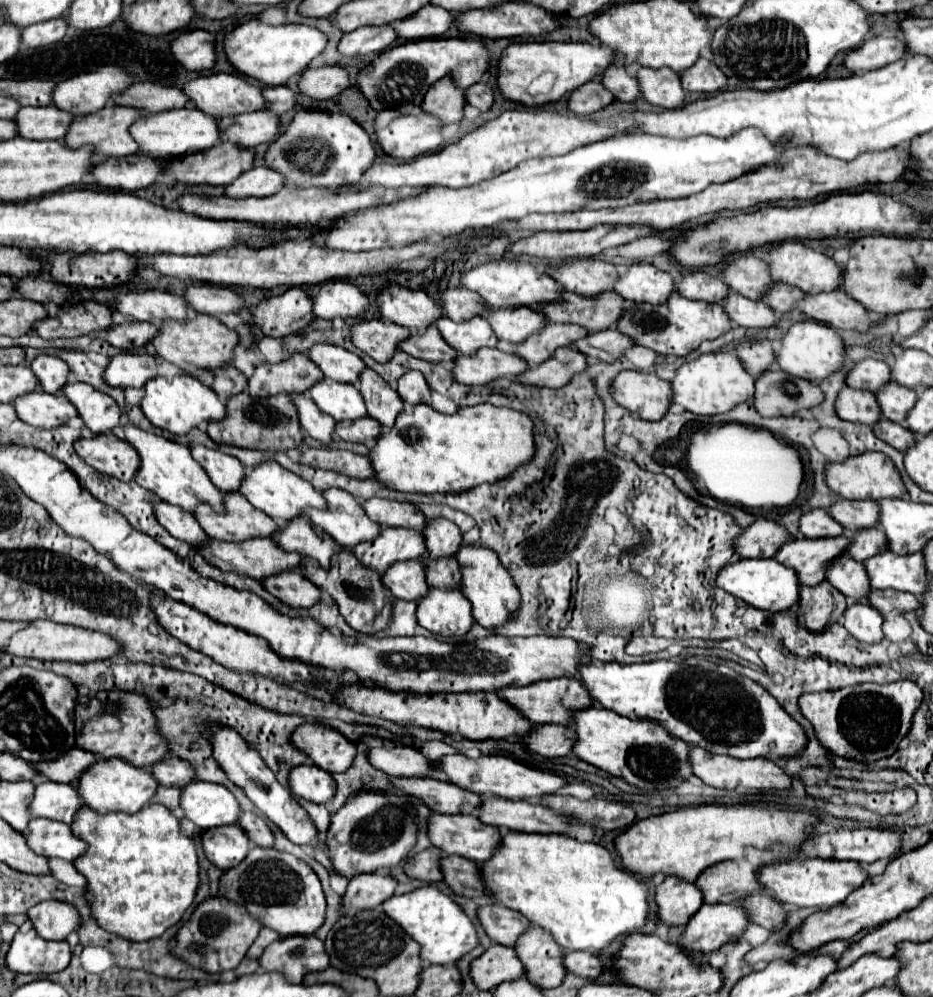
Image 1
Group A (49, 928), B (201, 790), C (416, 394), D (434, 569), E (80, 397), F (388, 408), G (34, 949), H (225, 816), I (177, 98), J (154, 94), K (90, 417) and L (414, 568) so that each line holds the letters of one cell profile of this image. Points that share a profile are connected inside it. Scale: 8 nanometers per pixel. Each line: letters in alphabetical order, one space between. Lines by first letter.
A
B H
C
D
E K
F
G
I J
L

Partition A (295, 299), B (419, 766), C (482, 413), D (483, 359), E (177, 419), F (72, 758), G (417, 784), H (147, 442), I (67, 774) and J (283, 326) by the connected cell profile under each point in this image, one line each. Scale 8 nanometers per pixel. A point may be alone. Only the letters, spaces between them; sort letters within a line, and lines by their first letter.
A J
B
C
D
E
F I
G
H

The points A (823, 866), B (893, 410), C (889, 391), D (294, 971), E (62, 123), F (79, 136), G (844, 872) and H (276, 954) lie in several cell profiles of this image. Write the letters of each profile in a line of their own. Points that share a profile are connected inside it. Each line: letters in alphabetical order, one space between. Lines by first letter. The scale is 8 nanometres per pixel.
A G
B C
D H
E
F

